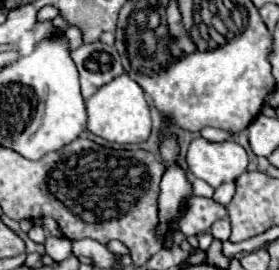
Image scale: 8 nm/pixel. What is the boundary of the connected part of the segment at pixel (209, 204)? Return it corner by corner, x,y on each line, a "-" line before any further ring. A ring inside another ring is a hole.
194,196
188,200
190,208
188,212
182,216
180,220
180,232
184,236
196,236
202,234
206,230
210,230
210,226
226,216
226,208
220,206
218,202
214,202
212,198
200,198

